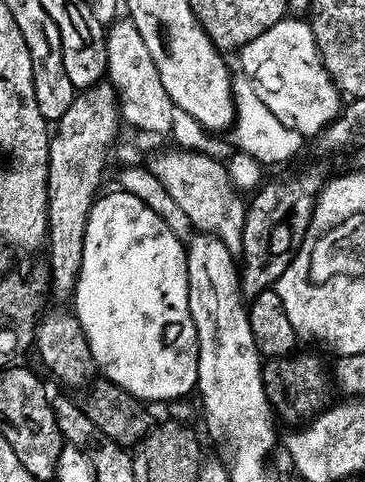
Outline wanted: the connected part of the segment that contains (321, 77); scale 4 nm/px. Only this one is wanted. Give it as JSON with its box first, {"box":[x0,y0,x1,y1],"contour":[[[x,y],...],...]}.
{"box":[239,18,343,138],"contour":[[[286,18],[275,22],[271,30],[263,30],[259,38],[244,44],[239,50],[240,56],[242,68],[240,71],[253,84],[255,94],[263,100],[263,106],[267,106],[267,110],[271,110],[271,114],[275,114],[275,118],[279,118],[283,126],[295,130],[301,137],[309,138],[313,135],[316,137],[340,115],[343,109],[343,96],[337,91],[336,84],[321,62],[321,51],[317,48],[313,25],[308,19]]]}

